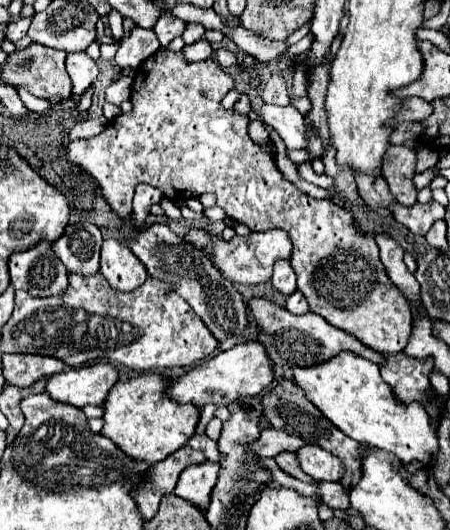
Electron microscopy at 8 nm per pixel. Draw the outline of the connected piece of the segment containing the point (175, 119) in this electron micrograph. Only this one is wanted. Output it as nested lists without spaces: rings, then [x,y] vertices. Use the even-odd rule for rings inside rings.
[[[158,49],[138,67],[134,75],[130,95],[132,111],[114,117],[114,121],[92,139],[74,139],[66,157],[72,165],[90,173],[98,181],[108,205],[122,219],[130,217],[136,185],[146,183],[156,187],[170,201],[200,197],[206,191],[214,193],[218,207],[222,207],[230,219],[244,223],[250,231],[266,231],[274,227],[284,229],[294,245],[290,263],[298,277],[298,291],[306,297],[310,311],[324,317],[334,327],[346,329],[378,353],[400,353],[412,331],[410,301],[386,275],[372,235],[358,229],[352,211],[340,209],[324,199],[314,199],[284,179],[276,167],[274,155],[270,153],[274,151],[274,145],[270,143],[264,147],[254,143],[248,135],[248,117],[220,105],[222,97],[232,89],[234,79],[222,71],[214,59],[188,63],[182,51]]]

